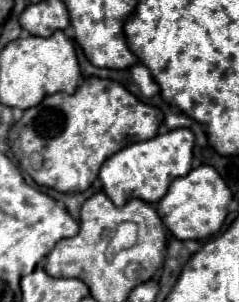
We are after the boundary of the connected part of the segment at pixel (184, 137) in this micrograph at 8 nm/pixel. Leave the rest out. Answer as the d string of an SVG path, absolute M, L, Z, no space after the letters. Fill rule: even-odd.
M177 128L151 140L129 144L123 150L111 154L99 172L105 194L115 206L123 206L131 198L139 198L147 204L157 204L175 178L189 174L193 160L193 140L195 138L189 128Z

